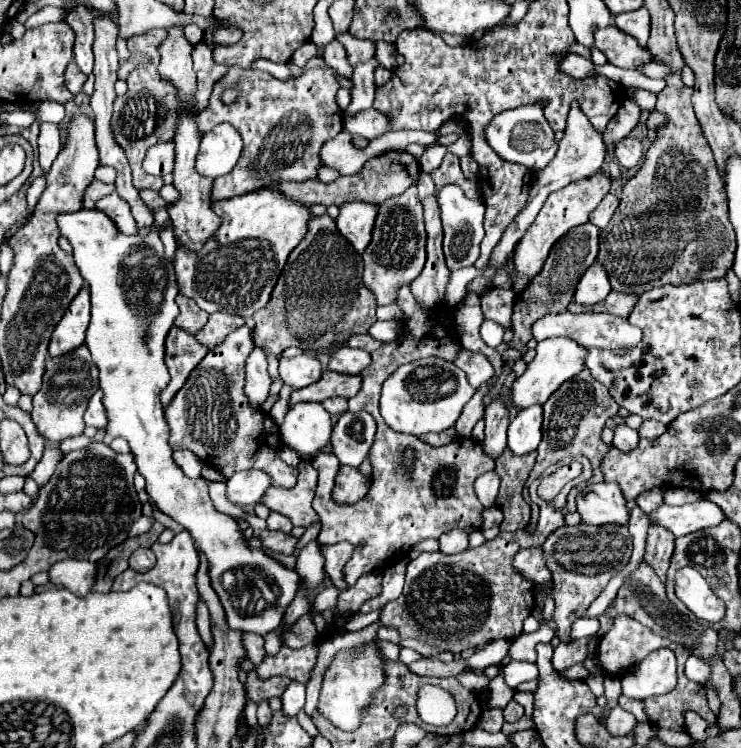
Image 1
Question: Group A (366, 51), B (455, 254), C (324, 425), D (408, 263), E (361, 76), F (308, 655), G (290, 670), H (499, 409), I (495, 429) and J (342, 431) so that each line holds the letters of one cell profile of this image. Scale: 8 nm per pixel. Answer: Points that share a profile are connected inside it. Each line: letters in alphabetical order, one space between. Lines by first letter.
A
B
C
D
E
F G
H I
J

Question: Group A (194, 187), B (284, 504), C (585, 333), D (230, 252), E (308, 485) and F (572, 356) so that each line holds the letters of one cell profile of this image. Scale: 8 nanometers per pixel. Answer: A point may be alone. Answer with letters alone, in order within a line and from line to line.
A
B E
C
D
F

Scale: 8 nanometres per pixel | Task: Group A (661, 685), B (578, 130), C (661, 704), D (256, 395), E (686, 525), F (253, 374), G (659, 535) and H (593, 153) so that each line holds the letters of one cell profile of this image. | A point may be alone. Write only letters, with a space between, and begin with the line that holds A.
A
B H
C
D F
E
G

